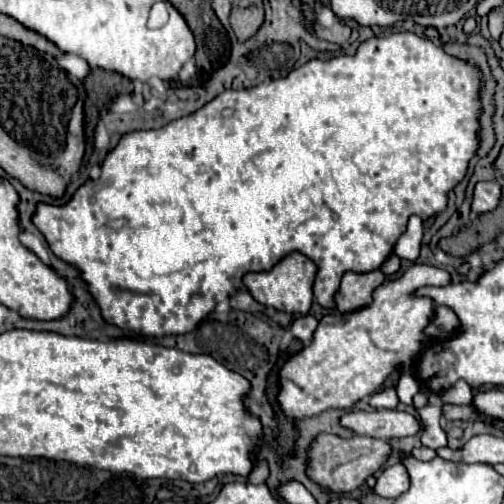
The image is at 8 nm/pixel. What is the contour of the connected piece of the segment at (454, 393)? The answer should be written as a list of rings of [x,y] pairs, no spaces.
[[[459,382],[459,384],[455,384],[453,388],[441,392],[439,398],[441,398],[443,402],[447,402],[447,404],[471,404],[471,402],[473,402],[471,388],[469,388],[465,382]]]

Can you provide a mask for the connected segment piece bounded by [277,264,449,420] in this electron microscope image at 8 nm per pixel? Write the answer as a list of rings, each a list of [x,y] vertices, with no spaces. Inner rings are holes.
[[[413,264],[399,280],[387,282],[377,290],[373,290],[373,302],[369,306],[363,306],[361,310],[353,310],[349,314],[325,314],[319,320],[319,326],[311,342],[283,364],[283,376],[279,380],[279,392],[277,392],[279,410],[289,420],[313,418],[331,408],[349,410],[363,396],[373,394],[385,382],[385,378],[395,370],[397,364],[411,364],[413,358],[423,350],[423,346],[429,340],[423,334],[423,328],[431,316],[433,302],[429,298],[413,298],[413,292],[421,286],[443,286],[447,282],[449,282],[449,274],[445,270],[425,264]]]

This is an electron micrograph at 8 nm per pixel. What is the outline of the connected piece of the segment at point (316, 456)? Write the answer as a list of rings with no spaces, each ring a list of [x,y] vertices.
[[[319,434],[307,452],[307,476],[319,484],[325,492],[351,492],[365,484],[367,476],[371,476],[389,456],[391,446],[387,440],[369,438],[369,436],[353,436],[341,438],[335,434]]]

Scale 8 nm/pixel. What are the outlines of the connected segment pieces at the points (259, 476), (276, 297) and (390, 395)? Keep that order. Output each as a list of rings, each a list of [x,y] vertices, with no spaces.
[[[259,462],[259,466],[249,474],[249,482],[261,484],[261,482],[267,480],[267,476],[269,476],[269,468],[267,468],[267,464],[265,464],[265,462]]]
[[[291,252],[267,272],[247,272],[243,276],[243,284],[247,286],[251,296],[263,306],[273,306],[277,310],[285,310],[291,314],[307,314],[311,308],[311,296],[313,296],[311,286],[313,286],[315,272],[317,268],[307,256],[299,252]]]
[[[391,388],[391,390],[383,390],[383,392],[377,392],[377,394],[373,394],[371,400],[369,400],[369,404],[371,404],[373,408],[395,408],[397,402],[399,402],[399,398],[397,398],[395,388]]]

